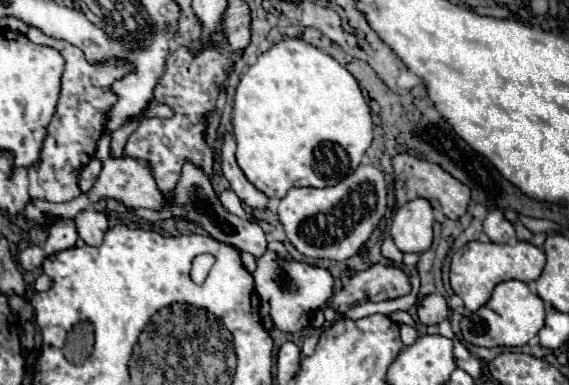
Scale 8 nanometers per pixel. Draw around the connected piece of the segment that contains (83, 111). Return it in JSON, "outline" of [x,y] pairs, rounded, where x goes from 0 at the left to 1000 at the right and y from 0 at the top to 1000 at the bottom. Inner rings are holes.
{"outline":[[[62,70],[51,75],[47,96],[58,112],[100,127],[114,153],[114,184],[107,205],[107,252],[100,268],[100,288],[83,330],[83,356],[76,366],[72,418],[69,418],[69,481],[79,491],[79,522],[114,527],[139,512],[142,491],[135,481],[135,465],[142,455],[142,439],[163,413],[170,366],[181,351],[188,304],[206,262],[195,221],[216,205],[223,190],[230,190],[234,169],[223,153],[156,164],[146,148],[146,132],[139,122],[118,106],[104,106],[97,96],[83,96],[72,75],[62,75]]]}

